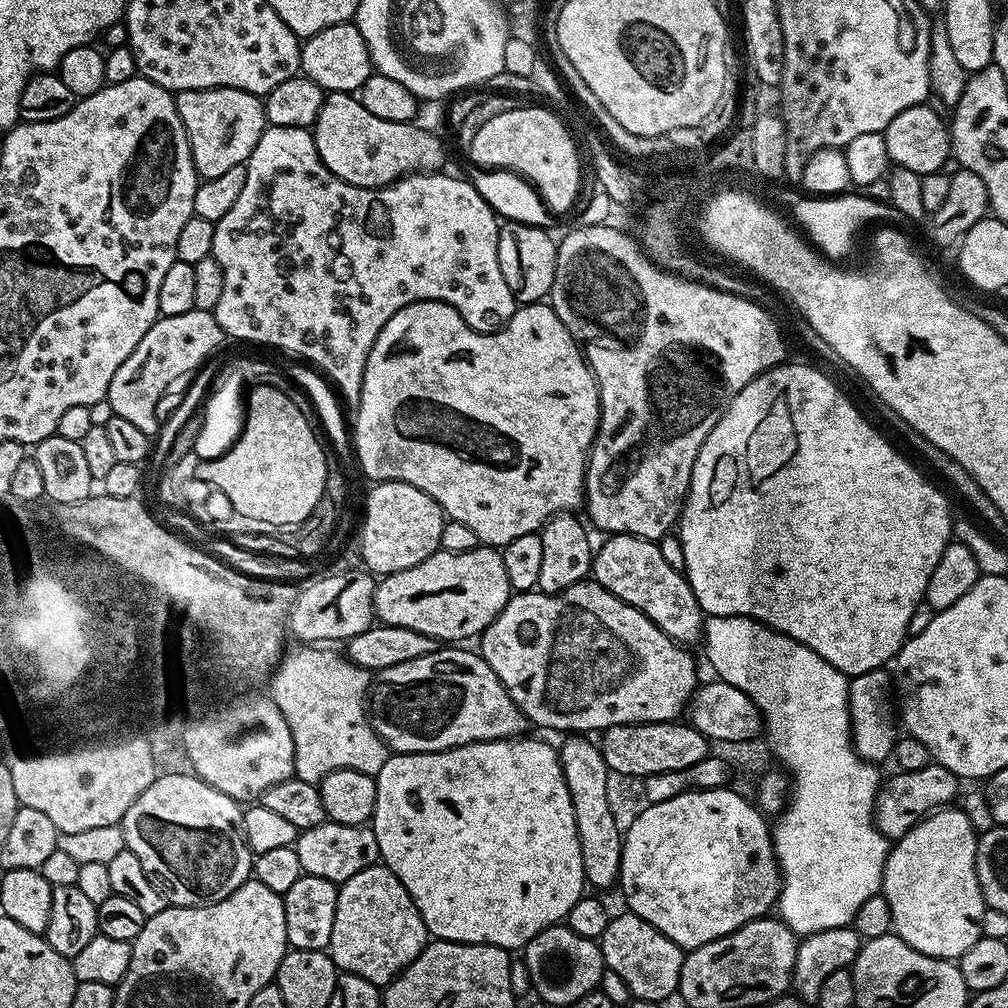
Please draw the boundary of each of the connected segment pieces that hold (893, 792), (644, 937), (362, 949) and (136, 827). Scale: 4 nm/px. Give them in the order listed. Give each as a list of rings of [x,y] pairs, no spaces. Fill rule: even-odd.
[[[935,762],[922,766],[922,770],[897,771],[895,775],[889,780],[887,777],[881,783],[874,806],[876,828],[890,842],[903,838],[920,820],[939,812],[941,808],[949,807],[955,801],[952,799],[955,798],[956,791],[958,791],[957,796],[961,791],[961,781],[957,776]]]
[[[627,910],[621,912],[621,916],[613,915],[609,919],[606,930],[598,941],[604,967],[614,970],[614,974],[626,982],[629,993],[635,999],[663,1002],[667,996],[675,997],[680,986],[685,949],[666,938],[662,930],[654,930],[650,922]]]
[[[383,862],[358,870],[354,878],[339,885],[334,930],[326,951],[340,972],[358,974],[366,982],[387,986],[416,961],[428,943],[428,927],[422,922],[422,914],[418,914],[418,906]]]
[[[185,772],[157,775],[156,781],[126,810],[122,827],[127,851],[142,862],[146,878],[150,878],[165,901],[178,908],[201,908],[222,902],[222,898],[234,894],[238,886],[248,881],[254,872],[254,854],[244,837],[244,808],[199,776]]]

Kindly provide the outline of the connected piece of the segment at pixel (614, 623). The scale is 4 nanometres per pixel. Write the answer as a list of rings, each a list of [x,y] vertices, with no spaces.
[[[591,578],[579,580],[577,584],[561,592],[539,590],[516,592],[506,602],[506,606],[500,611],[498,618],[494,618],[494,622],[490,622],[488,629],[480,633],[478,643],[480,643],[478,651],[481,658],[488,663],[490,670],[494,670],[494,674],[498,674],[498,682],[502,682],[502,686],[506,686],[512,701],[524,711],[524,717],[540,728],[557,728],[560,734],[596,734],[615,724],[653,724],[667,720],[675,721],[679,717],[676,715],[679,712],[681,715],[685,711],[688,701],[692,698],[692,693],[698,687],[696,664],[692,661],[691,654],[688,653],[691,651],[671,640],[666,634],[662,634],[662,630],[658,630],[658,626],[654,626],[654,622],[650,622],[650,618],[646,618],[646,614],[642,614],[642,610],[634,610],[634,606],[622,602],[622,598],[614,598],[614,594],[610,594],[610,590],[606,590]]]

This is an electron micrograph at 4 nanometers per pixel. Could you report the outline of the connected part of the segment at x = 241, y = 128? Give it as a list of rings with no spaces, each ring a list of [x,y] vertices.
[[[199,88],[175,93],[178,118],[182,118],[182,126],[186,130],[186,138],[190,142],[190,154],[196,167],[196,175],[200,180],[219,178],[239,164],[247,165],[254,146],[258,146],[258,138],[262,138],[266,127],[264,119],[264,101],[259,96],[237,88]]]

